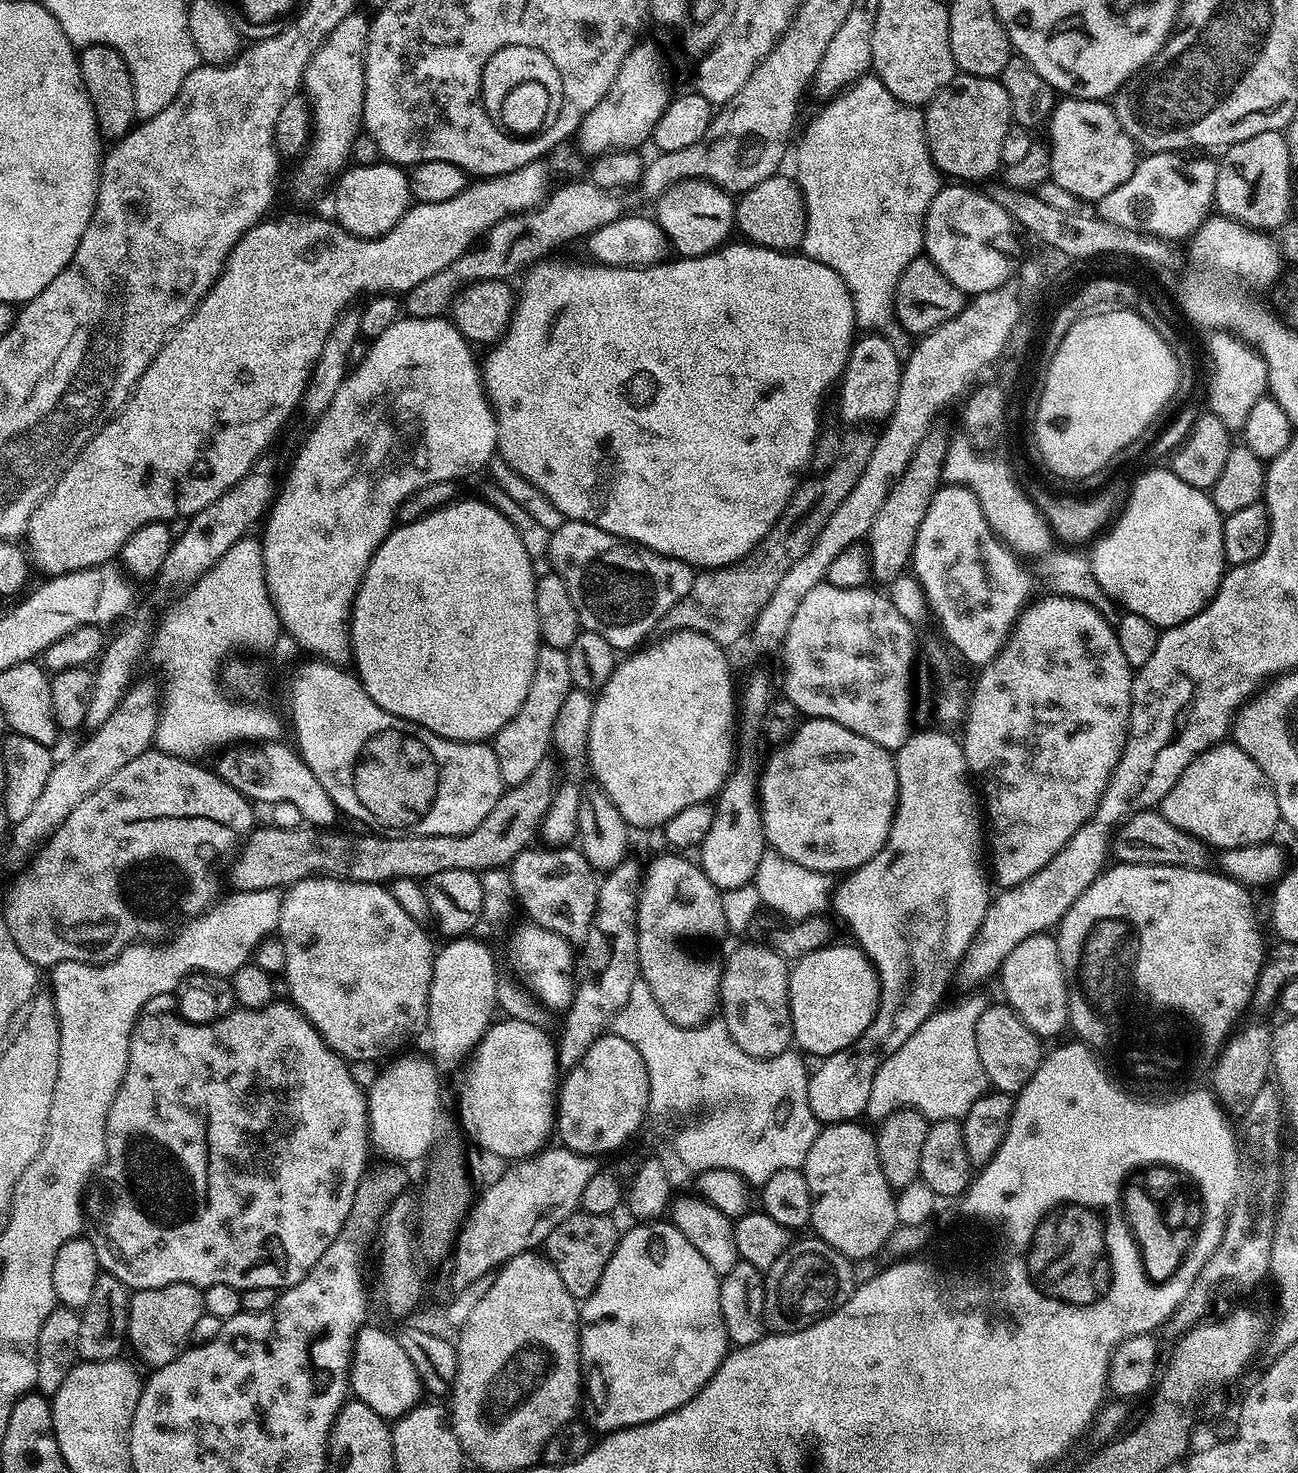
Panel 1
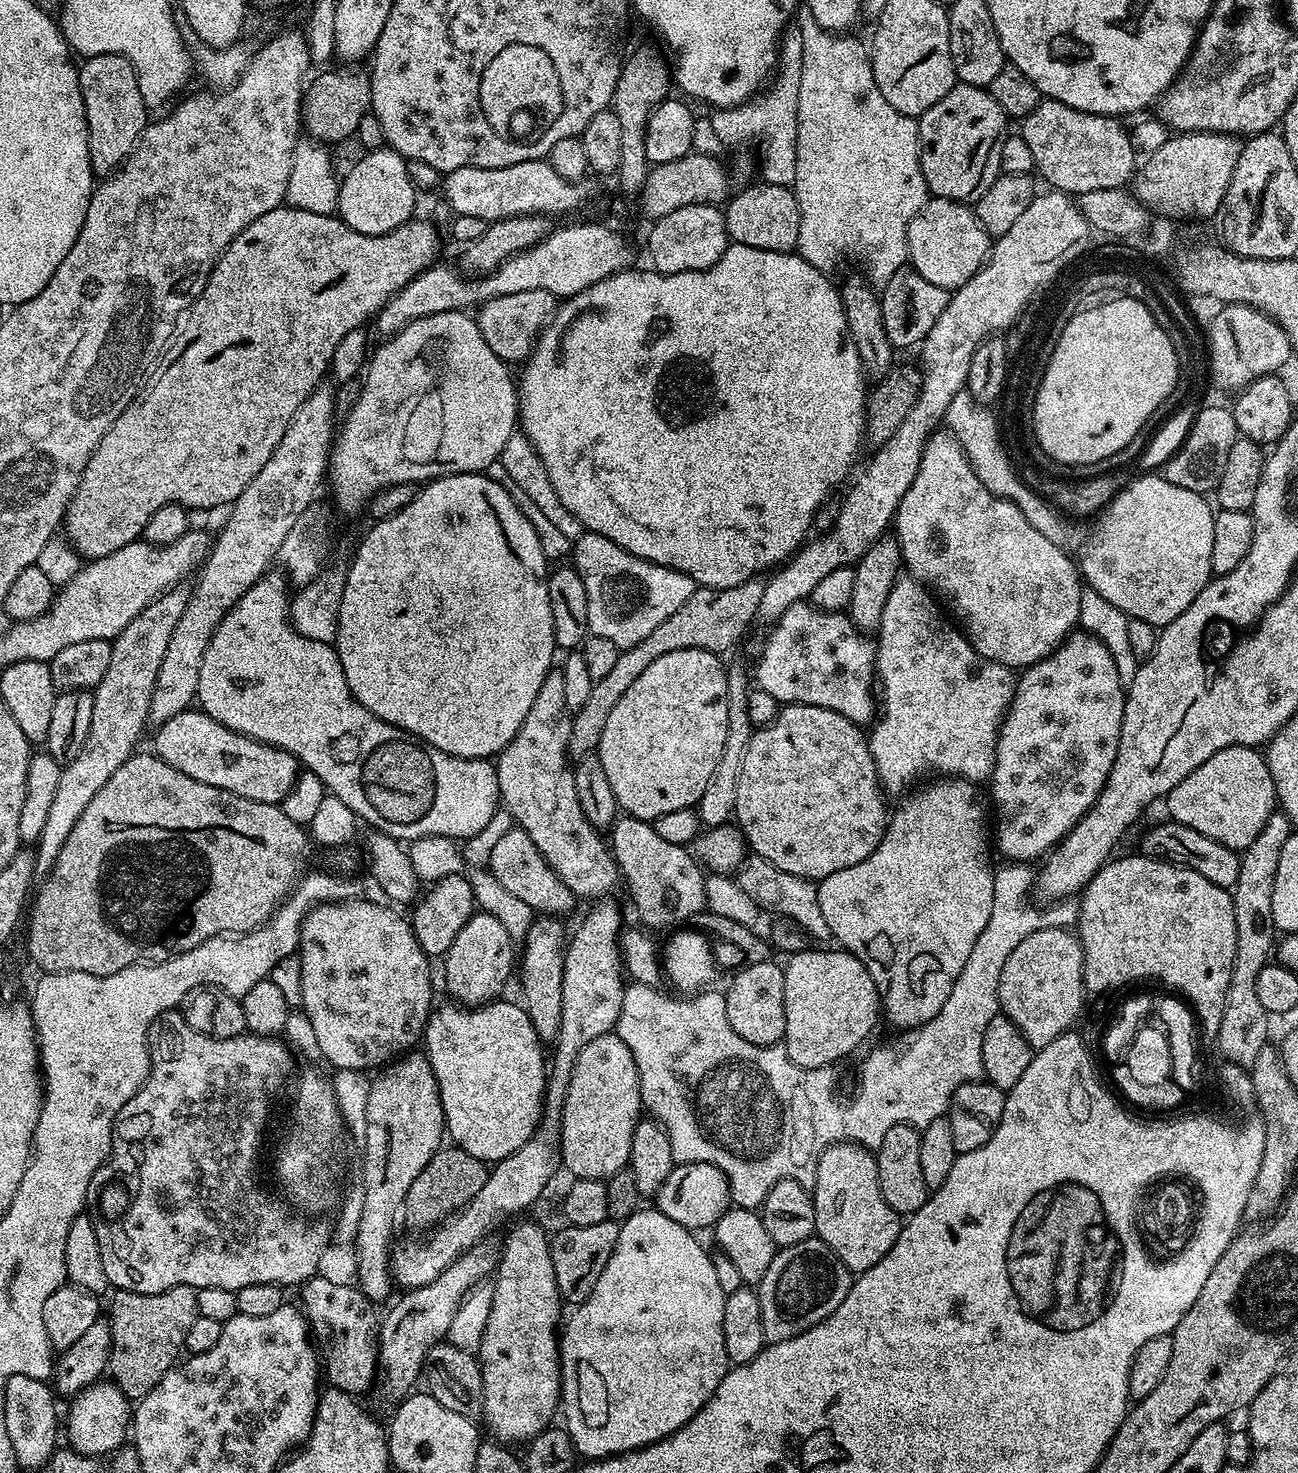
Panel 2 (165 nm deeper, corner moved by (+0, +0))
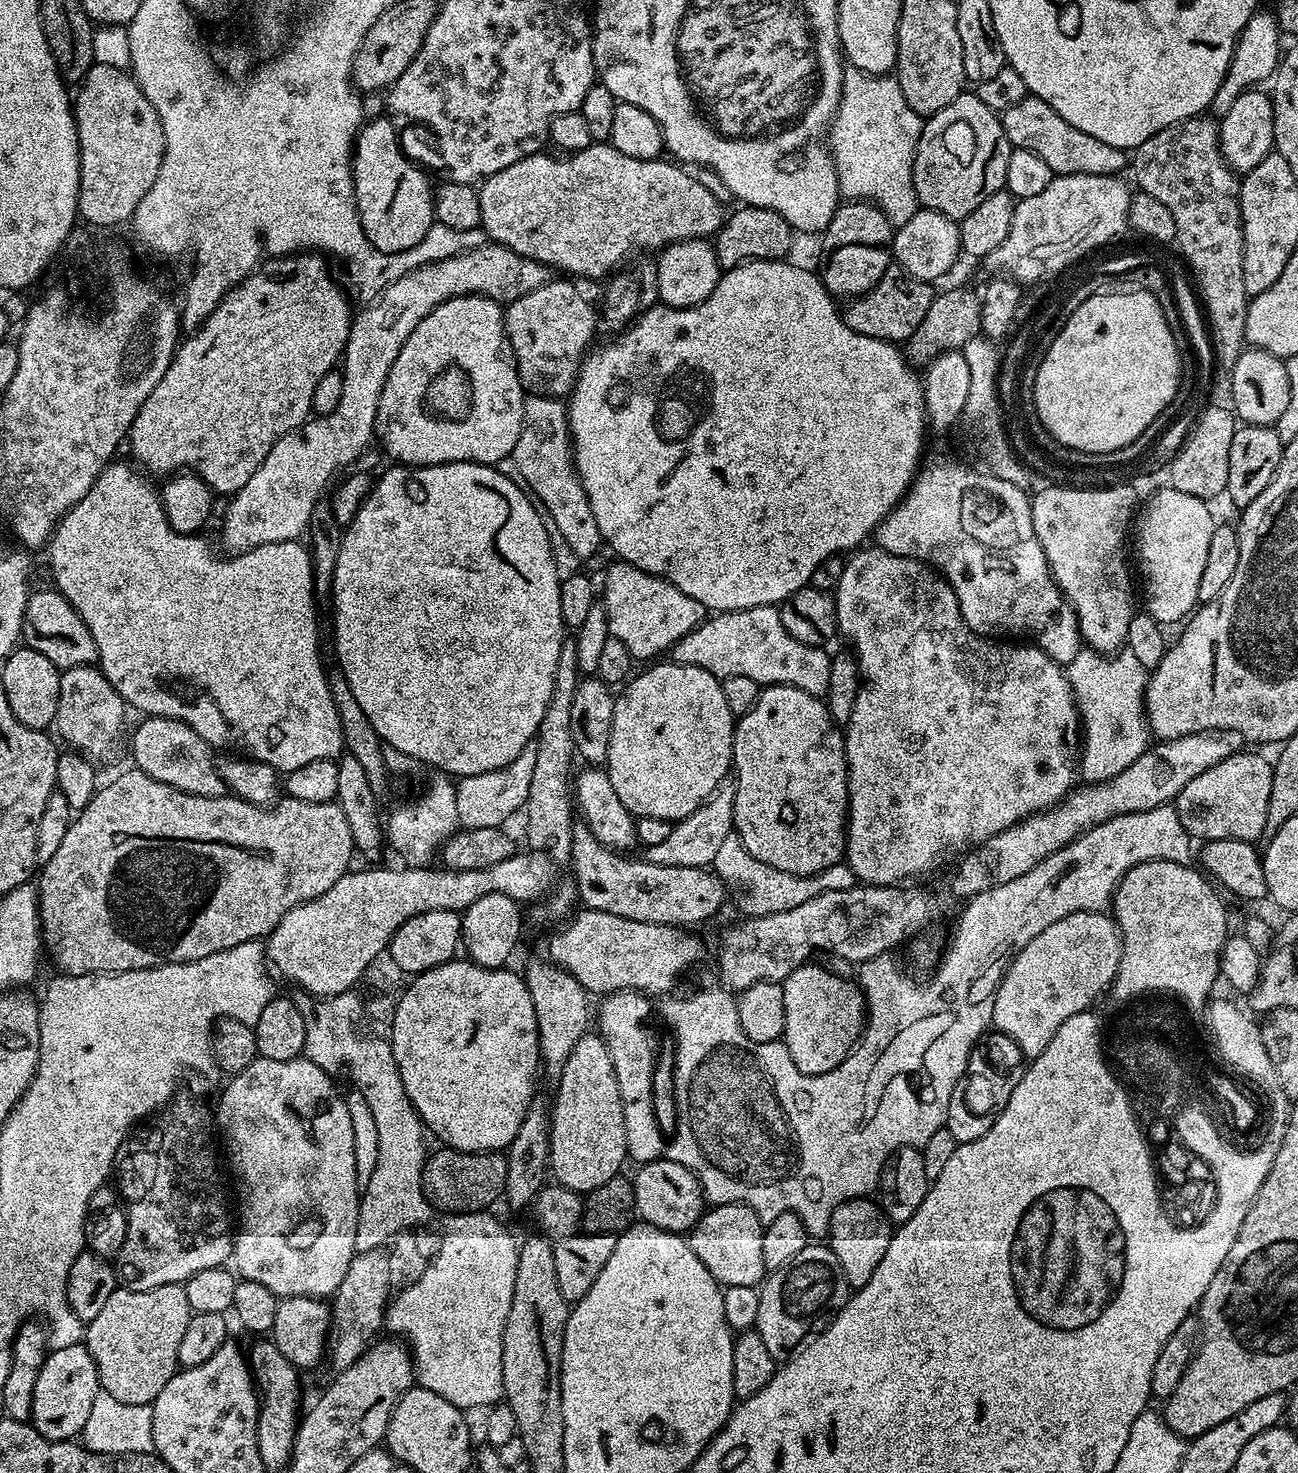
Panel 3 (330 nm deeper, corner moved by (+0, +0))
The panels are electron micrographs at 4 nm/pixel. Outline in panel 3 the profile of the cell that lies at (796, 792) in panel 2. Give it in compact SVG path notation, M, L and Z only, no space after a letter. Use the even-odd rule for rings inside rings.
M769 684L761 687L758 702L745 716L735 721L732 733L732 768L736 783L736 797L734 798L735 835L758 858L758 862L766 862L766 866L774 866L774 870L786 870L786 874L795 876L813 876L830 866L841 863L846 856L846 833L848 830L848 755L844 749L845 733L832 723L832 716L828 706L818 696L806 694L806 690L798 690L794 686L785 684Z

